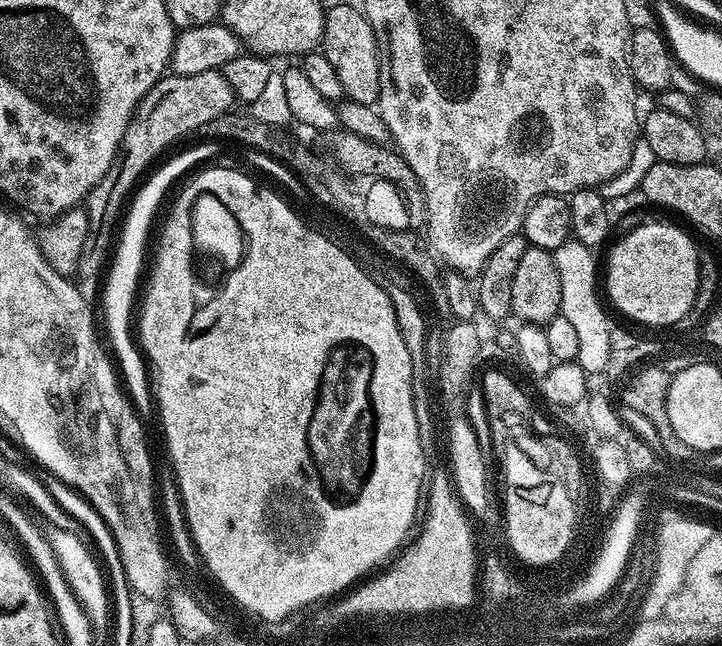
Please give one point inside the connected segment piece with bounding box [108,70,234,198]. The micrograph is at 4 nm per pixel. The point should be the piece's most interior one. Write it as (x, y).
(177, 105)

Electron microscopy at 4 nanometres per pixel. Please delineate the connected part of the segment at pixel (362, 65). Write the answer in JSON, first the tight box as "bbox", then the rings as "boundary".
{"bbox":[322,4,380,105],"boundary":[[[336,4],[325,11],[322,51],[330,66],[334,66],[334,74],[338,74],[345,97],[375,105],[380,98],[380,48],[370,22],[363,11],[352,4]]]}

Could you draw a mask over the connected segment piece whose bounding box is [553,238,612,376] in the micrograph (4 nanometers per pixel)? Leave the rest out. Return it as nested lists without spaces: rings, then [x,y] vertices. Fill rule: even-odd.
[[[569,238],[566,243],[553,251],[555,264],[559,270],[562,285],[560,314],[577,331],[579,350],[576,362],[590,376],[609,369],[609,348],[611,344],[612,322],[610,322],[596,292],[596,256],[593,249]]]

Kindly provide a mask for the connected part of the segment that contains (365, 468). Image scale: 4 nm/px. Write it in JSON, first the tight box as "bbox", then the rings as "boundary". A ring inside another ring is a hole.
{"bbox":[154,172,426,620],"boundary":[[[208,172],[202,176],[202,182],[211,189],[214,198],[218,198],[218,201],[222,202],[237,219],[237,222],[241,224],[246,241],[246,251],[244,259],[234,271],[232,288],[226,290],[218,305],[213,304],[212,306],[212,318],[216,318],[214,326],[209,331],[204,331],[200,336],[195,336],[192,344],[185,346],[184,360],[179,360],[173,368],[163,372],[161,376],[155,377],[154,400],[158,405],[158,412],[160,408],[160,420],[164,423],[164,440],[166,443],[172,444],[173,470],[171,471],[184,483],[184,496],[188,496],[188,512],[192,512],[192,521],[186,525],[186,528],[188,532],[192,532],[192,540],[196,543],[197,550],[200,551],[199,559],[204,565],[216,568],[216,576],[220,576],[220,580],[224,580],[224,584],[228,584],[228,588],[232,588],[232,592],[236,592],[236,596],[240,596],[240,600],[244,600],[244,604],[248,604],[248,608],[256,608],[256,612],[264,612],[264,616],[269,618],[276,616],[279,620],[288,620],[289,617],[296,614],[294,612],[298,611],[299,608],[304,608],[307,604],[310,604],[309,606],[315,605],[315,600],[324,602],[329,598],[339,597],[345,590],[351,589],[361,578],[367,577],[373,570],[379,569],[409,539],[412,525],[417,523],[416,507],[419,504],[421,507],[422,504],[422,488],[420,492],[420,486],[424,480],[426,451],[420,444],[419,426],[421,421],[415,418],[418,404],[414,399],[412,359],[410,358],[410,350],[404,348],[401,332],[396,331],[396,315],[388,303],[388,296],[384,290],[379,288],[366,273],[354,271],[352,264],[346,263],[344,256],[334,254],[330,250],[330,246],[322,246],[320,236],[312,236],[312,232],[304,232],[304,228],[294,226],[294,222],[290,222],[290,214],[286,210],[289,201],[285,197],[275,196],[268,188],[264,188],[260,192],[259,186],[244,172]]]}

